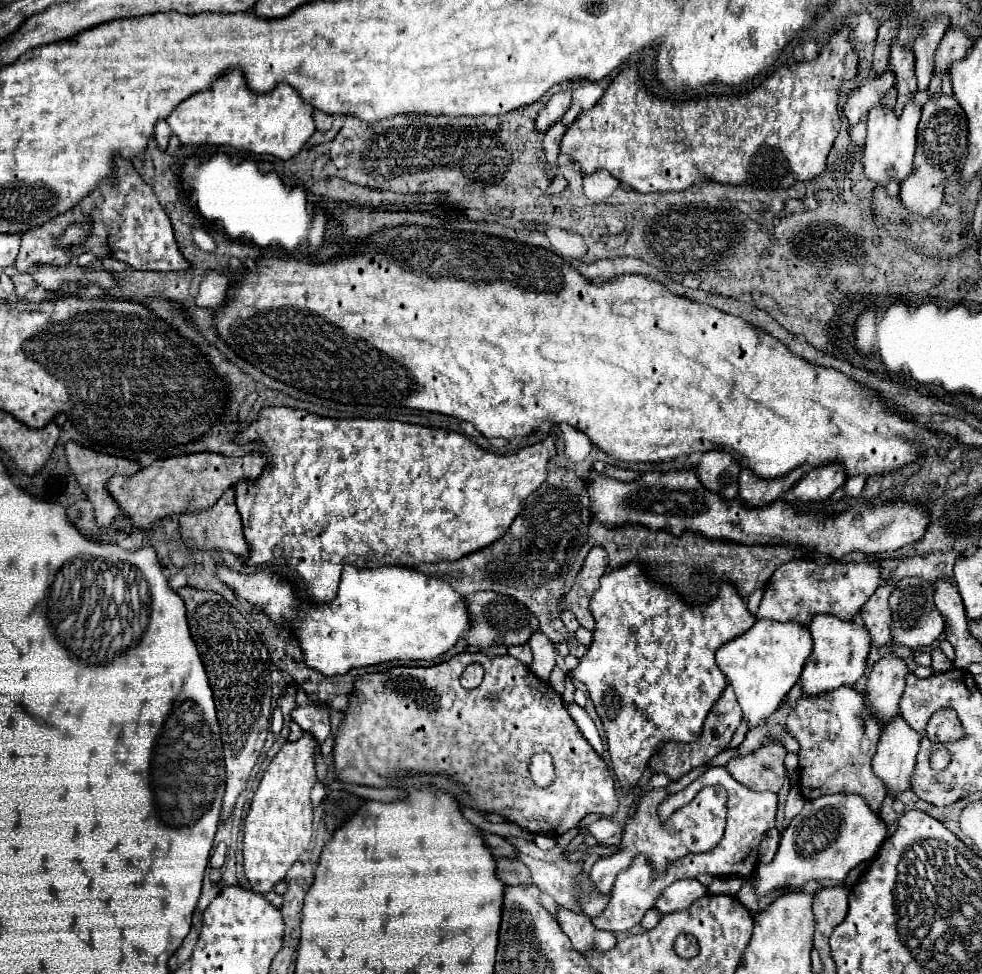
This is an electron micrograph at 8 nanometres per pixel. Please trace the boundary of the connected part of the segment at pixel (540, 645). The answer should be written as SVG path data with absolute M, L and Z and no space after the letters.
M535 632L527 644L531 646L531 652L533 652L533 662L529 668L541 680L549 680L549 674L555 668L555 646L553 646L553 642L543 632Z

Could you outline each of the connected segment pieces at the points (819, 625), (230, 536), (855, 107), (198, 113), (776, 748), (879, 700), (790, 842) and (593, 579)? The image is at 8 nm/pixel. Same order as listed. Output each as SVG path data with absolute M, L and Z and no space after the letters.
M819 614L811 620L809 632L813 636L813 652L805 662L801 674L801 686L805 694L819 694L825 690L835 690L839 686L853 686L865 672L867 656L871 650L871 636L865 626L855 622L843 622L829 614Z
M229 488L205 512L185 512L185 514L181 514L179 524L181 524L183 540L189 546L197 546L197 548L223 548L223 550L229 550L229 552L233 552L237 556L249 556L249 544L245 544L241 516L239 516L237 506L235 506L235 490L233 488Z
M887 68L881 76L869 78L859 88L851 90L847 96L847 102L843 106L843 114L847 116L849 126L853 128L865 112L869 112L873 106L879 106L885 92L889 92L893 88L893 84L895 84L893 70Z
M229 68L229 72L215 80L211 88L183 100L167 116L167 124L173 134L179 136L181 144L233 146L253 154L273 154L281 160L299 154L315 132L313 106L305 104L295 88L289 84L277 84L273 92L257 96L245 88L245 76L241 76L237 68Z
M767 740L747 756L735 756L725 764L725 770L743 786L757 792L779 792L785 782L785 746Z
M885 654L871 670L867 682L869 712L877 714L881 722L887 722L899 714L899 700L905 688L905 676L909 668L897 654Z
M829 794L805 802L803 810L789 822L781 836L779 850L771 864L759 864L751 882L757 899L761 896L789 888L797 890L809 880L835 880L845 882L851 868L871 860L887 838L885 820L873 812L867 802L857 794Z
M599 546L591 548L571 590L561 598L561 610L571 610L579 624L591 632L595 630L595 618L591 616L589 600L593 592L599 588L599 578L607 572L607 566L609 566L607 552Z

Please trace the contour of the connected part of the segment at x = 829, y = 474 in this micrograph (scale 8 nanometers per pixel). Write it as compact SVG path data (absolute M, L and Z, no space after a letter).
M825 464L811 468L791 492L801 502L821 502L827 500L839 486L843 486L845 480L847 476L845 470L841 470L841 464Z

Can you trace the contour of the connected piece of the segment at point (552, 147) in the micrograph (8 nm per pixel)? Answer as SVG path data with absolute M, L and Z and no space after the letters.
M559 120L557 124L553 124L553 126L545 132L545 138L543 138L543 148L545 148L545 156L547 156L547 162L549 162L549 164L557 164L559 144L561 144L561 138L563 138L565 130L567 130L567 126Z

